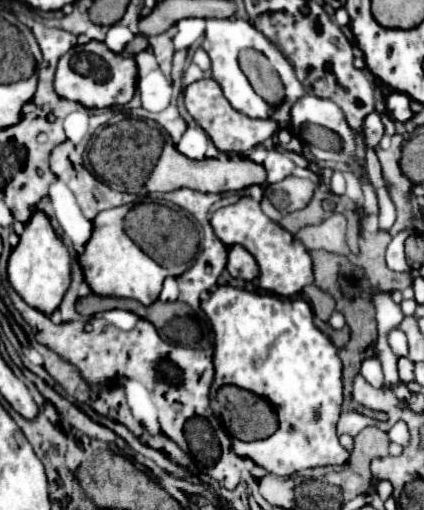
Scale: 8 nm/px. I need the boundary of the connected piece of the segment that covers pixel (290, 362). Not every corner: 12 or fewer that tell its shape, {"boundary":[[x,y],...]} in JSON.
{"boundary":[[234,286],[202,302],[214,384],[278,430],[232,439],[292,476],[340,466],[342,362],[310,305]]}

